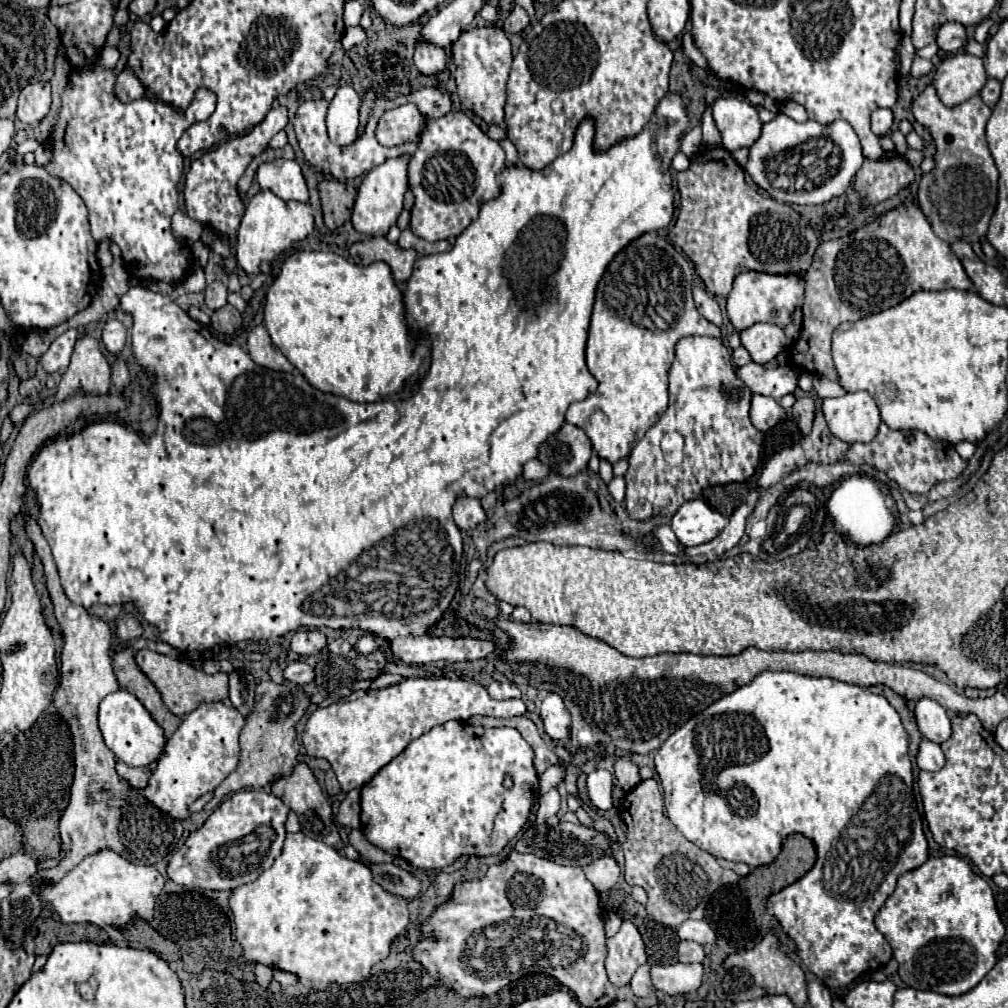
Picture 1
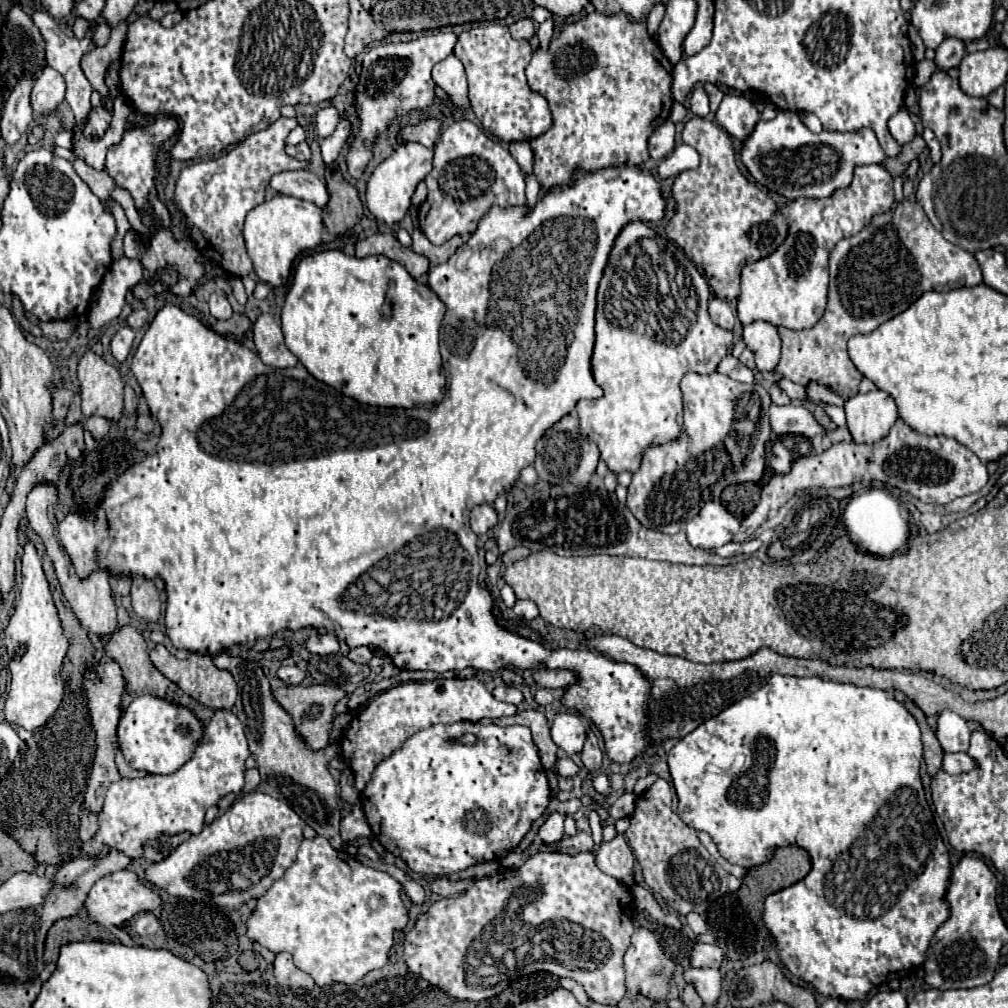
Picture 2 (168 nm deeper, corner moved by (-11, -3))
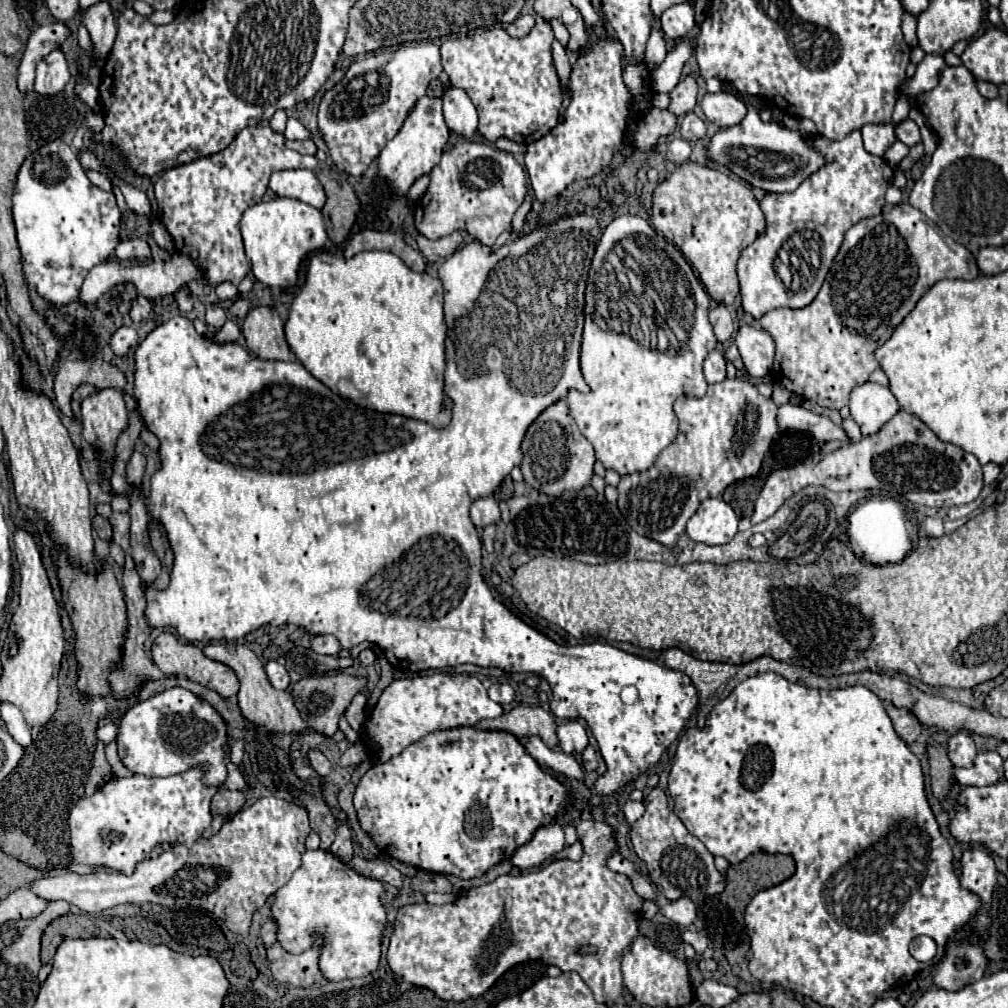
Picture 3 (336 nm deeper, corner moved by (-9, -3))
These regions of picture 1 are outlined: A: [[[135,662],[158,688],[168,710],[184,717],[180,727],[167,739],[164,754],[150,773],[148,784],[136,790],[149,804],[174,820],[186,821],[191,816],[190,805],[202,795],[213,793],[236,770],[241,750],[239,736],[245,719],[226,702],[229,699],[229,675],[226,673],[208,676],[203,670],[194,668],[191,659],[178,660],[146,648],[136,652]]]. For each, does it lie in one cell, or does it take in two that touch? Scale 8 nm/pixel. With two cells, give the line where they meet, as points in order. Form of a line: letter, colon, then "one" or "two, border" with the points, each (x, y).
A: two, border (225, 701), (203, 701), (184, 717)

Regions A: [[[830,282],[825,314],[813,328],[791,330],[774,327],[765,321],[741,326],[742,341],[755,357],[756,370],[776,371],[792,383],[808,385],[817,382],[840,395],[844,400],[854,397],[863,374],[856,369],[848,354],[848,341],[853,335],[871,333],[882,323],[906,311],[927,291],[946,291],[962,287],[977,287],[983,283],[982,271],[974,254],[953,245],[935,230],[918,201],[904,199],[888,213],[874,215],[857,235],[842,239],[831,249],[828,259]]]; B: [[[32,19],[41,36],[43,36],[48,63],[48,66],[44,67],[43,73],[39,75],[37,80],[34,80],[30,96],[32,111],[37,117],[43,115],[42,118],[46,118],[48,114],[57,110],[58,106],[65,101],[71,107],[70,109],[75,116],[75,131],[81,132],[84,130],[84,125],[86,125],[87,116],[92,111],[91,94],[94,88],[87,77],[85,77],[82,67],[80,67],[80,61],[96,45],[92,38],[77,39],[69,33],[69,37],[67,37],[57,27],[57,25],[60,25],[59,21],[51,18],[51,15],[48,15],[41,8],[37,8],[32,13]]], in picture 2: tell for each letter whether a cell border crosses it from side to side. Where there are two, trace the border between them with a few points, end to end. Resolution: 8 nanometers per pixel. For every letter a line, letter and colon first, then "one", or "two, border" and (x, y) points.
A: two, border (778, 327), (781, 355), (775, 370)
B: two, border (48, 66), (50, 65), (54, 68), (62, 77), (65, 86), (65, 100)

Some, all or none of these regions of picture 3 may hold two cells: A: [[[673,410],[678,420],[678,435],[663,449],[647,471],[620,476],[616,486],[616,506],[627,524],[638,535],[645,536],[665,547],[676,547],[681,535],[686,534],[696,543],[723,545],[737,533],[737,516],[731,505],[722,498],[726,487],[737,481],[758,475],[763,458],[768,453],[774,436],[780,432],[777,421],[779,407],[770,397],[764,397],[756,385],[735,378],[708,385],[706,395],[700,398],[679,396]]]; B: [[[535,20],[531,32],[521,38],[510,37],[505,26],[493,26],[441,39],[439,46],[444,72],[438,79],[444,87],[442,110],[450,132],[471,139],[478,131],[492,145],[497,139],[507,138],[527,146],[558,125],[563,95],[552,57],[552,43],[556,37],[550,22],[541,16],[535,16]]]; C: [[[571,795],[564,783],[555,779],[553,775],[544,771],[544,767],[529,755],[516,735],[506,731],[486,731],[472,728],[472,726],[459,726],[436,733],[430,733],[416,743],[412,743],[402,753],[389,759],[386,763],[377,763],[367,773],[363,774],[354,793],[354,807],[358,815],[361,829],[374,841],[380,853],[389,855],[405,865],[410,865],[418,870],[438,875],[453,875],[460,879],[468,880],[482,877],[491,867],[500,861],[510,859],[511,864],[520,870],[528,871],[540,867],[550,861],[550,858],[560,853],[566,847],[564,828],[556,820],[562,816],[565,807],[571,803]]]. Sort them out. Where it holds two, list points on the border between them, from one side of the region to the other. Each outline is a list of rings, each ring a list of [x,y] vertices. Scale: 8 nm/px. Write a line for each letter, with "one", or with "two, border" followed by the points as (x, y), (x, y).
A: two, border (721, 496), (707, 497), (696, 508), (686, 521), (686, 533)
B: two, border (444, 71), (448, 80), (455, 86), (458, 86), (475, 107), (478, 130)
C: two, border (555, 822), (541, 826), (530, 840), (519, 846), (512, 853), (510, 858)

